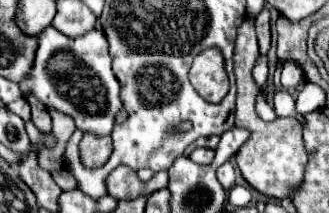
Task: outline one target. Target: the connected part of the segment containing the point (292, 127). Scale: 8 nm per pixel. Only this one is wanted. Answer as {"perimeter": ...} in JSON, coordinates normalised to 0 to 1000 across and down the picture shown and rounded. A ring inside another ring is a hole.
{"perimeter":[[[754,80],[729,136],[723,136],[723,183],[711,221],[711,352],[717,352],[717,408],[723,408],[723,455],[717,455],[717,587],[742,596],[760,615],[760,653],[729,690],[717,718],[717,765],[742,822],[742,840],[796,915],[809,925],[881,925],[900,887],[918,869],[924,793],[936,765],[936,718],[924,700],[918,662],[918,577],[894,549],[863,549],[839,559],[827,577],[796,568],[778,521],[778,437],[784,408],[766,371],[766,315],[784,268],[784,192],[772,155],[772,89]]]}

